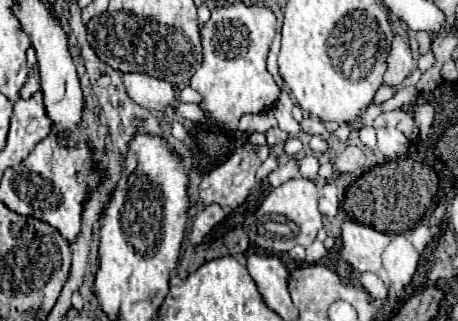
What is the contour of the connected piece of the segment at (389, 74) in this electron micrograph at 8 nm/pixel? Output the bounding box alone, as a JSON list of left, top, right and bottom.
[383,36,415,86]

